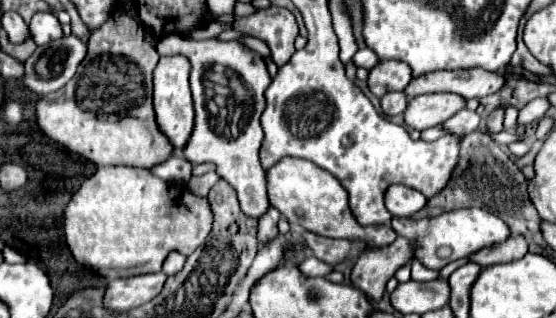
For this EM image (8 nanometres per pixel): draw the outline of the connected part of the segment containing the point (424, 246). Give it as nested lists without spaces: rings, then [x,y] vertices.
[[[468,208],[462,212],[446,212],[436,218],[416,220],[417,228],[412,228],[414,221],[410,218],[393,217],[391,227],[400,236],[414,240],[414,258],[432,270],[442,270],[446,264],[458,258],[466,258],[490,244],[504,242],[510,236],[510,230],[506,228],[506,224],[502,224],[502,220],[498,220],[498,216],[490,216],[490,212],[484,212],[480,208]]]

